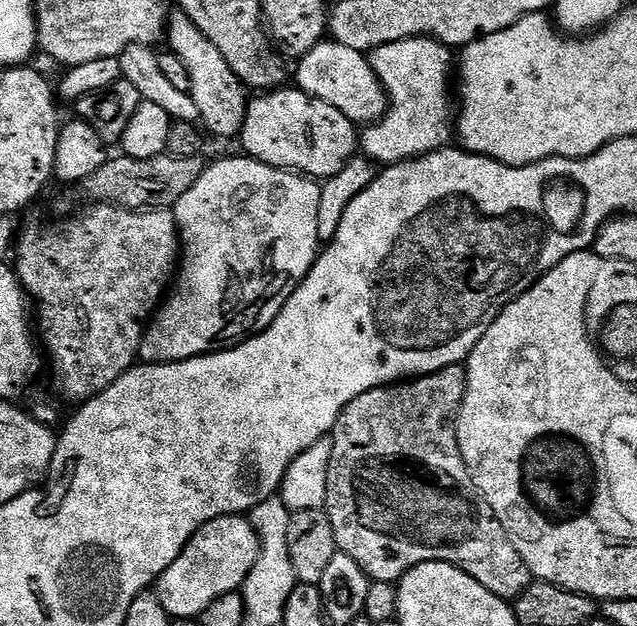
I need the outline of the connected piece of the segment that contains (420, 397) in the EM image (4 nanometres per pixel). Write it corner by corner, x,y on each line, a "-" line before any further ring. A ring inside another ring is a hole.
463,365
447,366
437,374
425,374
411,380
401,380
395,384
376,386
370,392
362,392
362,396
350,400
350,404
346,404
346,408
338,416
330,435
332,451
330,452
330,472
326,480
324,510
334,528
337,551
350,556
350,560
354,560
354,564
358,564
358,568
362,568
364,575
371,581
399,583
404,573
418,564
445,562
458,567
474,580
478,580
478,584
482,584
482,588
486,588
486,592
494,592
494,596
503,598
505,602
512,604
515,603
518,596
522,596
522,592
526,592
526,588
532,585
534,579
530,568
526,568
522,556
518,556
518,548
514,548
514,544
510,544
510,536
506,536
502,524
480,497
479,490
472,482
468,465
462,460
462,452
458,448
456,415
459,414
460,405
464,399
467,375
467,369

